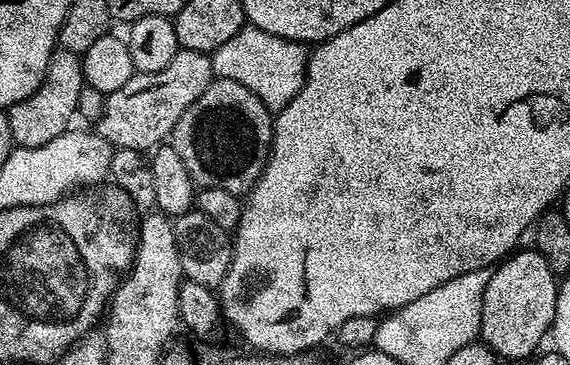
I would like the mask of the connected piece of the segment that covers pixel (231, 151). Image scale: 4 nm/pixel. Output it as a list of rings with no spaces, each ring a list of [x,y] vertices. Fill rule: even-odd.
[[[219,78],[178,118],[170,146],[178,150],[193,185],[247,194],[268,165],[274,127],[273,113],[246,86]]]

